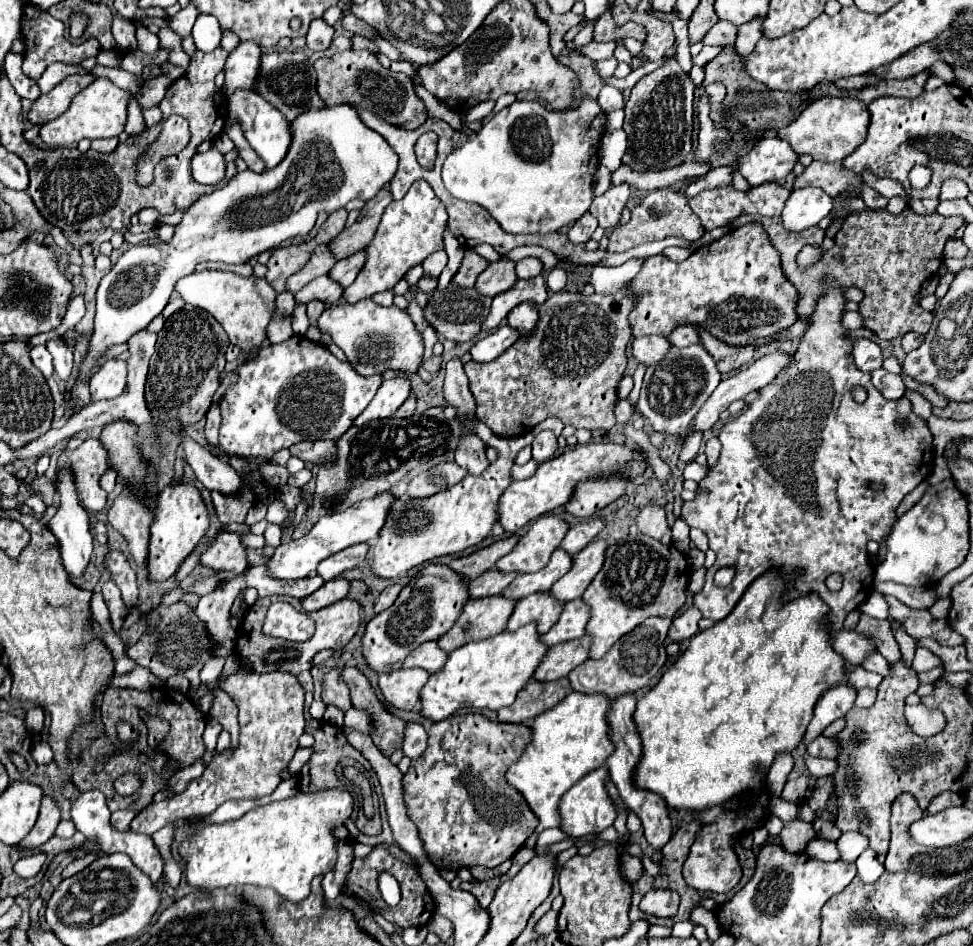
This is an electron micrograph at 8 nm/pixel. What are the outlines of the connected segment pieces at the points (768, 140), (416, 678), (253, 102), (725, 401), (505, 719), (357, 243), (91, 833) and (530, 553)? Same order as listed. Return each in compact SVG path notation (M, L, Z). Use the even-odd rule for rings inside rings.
M765 136L739 158L737 168L747 184L755 188L765 182L777 182L785 178L797 160L799 156L791 152L791 146L785 140L777 140L777 136Z
M419 668L393 670L379 674L379 690L387 704L399 710L419 710L419 688L429 680Z
M241 88L235 90L227 100L227 104L229 104L227 106L229 118L235 118L241 124L241 130L249 140L251 148L265 160L267 168L275 168L287 156L287 150L291 146L291 126L285 120L285 116L277 108L267 104L267 100L263 100L253 90L241 90Z
M775 352L775 354L763 356L761 360L751 364L749 368L739 370L735 376L731 376L727 380L721 380L721 384L713 390L713 394L707 398L702 408L695 414L695 418L693 418L693 422L691 422L689 430L687 430L687 436L696 431L705 432L710 429L719 420L719 414L725 412L727 406L733 400L745 398L749 392L761 390L787 364L791 364L791 356Z
M567 678L553 680L553 682L529 680L521 688L517 700L511 706L497 710L497 720L503 724L527 724L527 720L533 720L539 712L553 708L569 692L571 686Z
M381 190L375 198L371 198L363 208L361 214L357 218L355 224L345 226L329 244L329 252L333 254L335 260L343 260L359 250L365 248L365 244L371 240L371 236L375 236L375 228L381 220L383 210L387 208L387 204L393 200L389 190Z
M99 790L83 792L83 794L71 804L71 820L73 820L75 828L77 828L79 832L83 832L89 840L95 840L97 846L101 848L101 852L105 852L105 854L113 854L113 852L123 852L123 854L127 854L139 870L143 870L147 876L151 876L153 882L157 882L157 880L161 878L161 874L163 874L163 860L161 860L161 856L159 856L159 852L157 852L153 840L151 840L147 834L135 834L135 832L131 832L131 830L127 830L127 832L117 832L117 830L113 830L111 824L109 824L109 816L111 816L111 812L109 812L109 808L107 808L105 796L103 796L103 792L99 792Z
M543 516L535 520L525 536L519 538L517 546L495 562L495 570L499 572L535 572L541 570L551 558L553 550L559 548L559 540L563 540L567 532L567 524L557 516Z

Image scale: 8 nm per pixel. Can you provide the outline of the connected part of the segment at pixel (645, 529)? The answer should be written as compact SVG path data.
M645 506L635 518L635 524L641 534L651 536L661 544L671 544L671 530L665 518L665 510L661 506Z

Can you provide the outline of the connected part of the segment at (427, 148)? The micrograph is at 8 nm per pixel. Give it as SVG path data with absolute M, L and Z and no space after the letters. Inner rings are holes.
M425 132L415 144L415 154L423 168L433 168L435 154L437 154L437 134Z

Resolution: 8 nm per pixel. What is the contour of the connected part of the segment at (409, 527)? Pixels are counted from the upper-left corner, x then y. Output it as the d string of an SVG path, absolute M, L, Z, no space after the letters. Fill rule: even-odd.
M467 416L469 427L487 446L493 446L499 452L499 458L489 464L489 468L479 474L467 474L459 484L441 490L429 498L397 498L389 506L387 520L379 532L377 546L373 548L373 562L371 572L379 578L397 578L405 576L411 568L447 556L463 552L469 546L479 544L489 530L497 524L495 504L503 490L511 484L509 470L513 466L515 454L533 442L534 436L529 433L515 438L501 438L495 436L485 424L476 417Z

